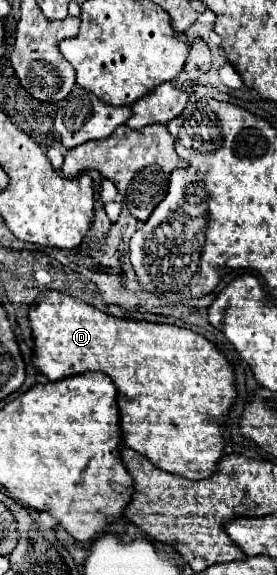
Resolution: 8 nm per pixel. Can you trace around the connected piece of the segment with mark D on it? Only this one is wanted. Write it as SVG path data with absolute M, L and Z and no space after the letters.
M56 290L42 292L38 302L30 306L28 318L36 346L32 364L50 382L88 370L104 372L112 378L118 390L118 406L126 446L150 458L158 468L190 480L204 480L216 472L218 460L224 456L226 446L222 426L226 424L238 394L234 368L212 342L208 342L202 334L170 324L114 318L78 298L60 294Z

